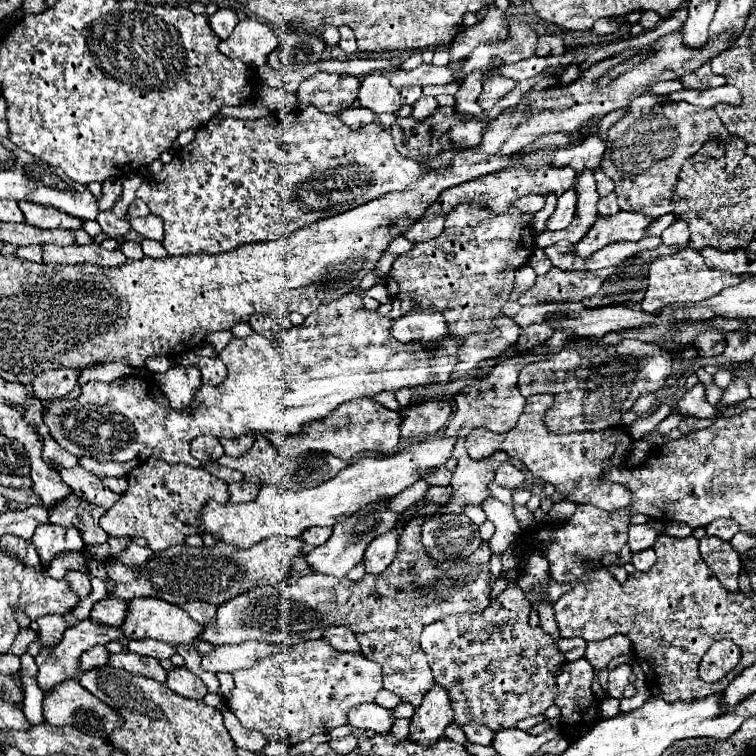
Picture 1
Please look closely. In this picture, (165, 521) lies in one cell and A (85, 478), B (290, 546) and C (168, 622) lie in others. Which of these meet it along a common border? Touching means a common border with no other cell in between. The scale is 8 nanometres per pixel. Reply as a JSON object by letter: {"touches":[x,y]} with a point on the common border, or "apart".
{"A":{"touches":[113,504]},"B":{"touches":[169,546]},"C":"apart"}

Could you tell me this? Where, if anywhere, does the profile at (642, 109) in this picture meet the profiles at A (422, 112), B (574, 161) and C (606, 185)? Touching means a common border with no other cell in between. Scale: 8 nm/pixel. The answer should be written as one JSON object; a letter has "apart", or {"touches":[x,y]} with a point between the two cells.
{"A":"apart","B":{"touches":[604,154]},"C":{"touches":[609,177]}}

